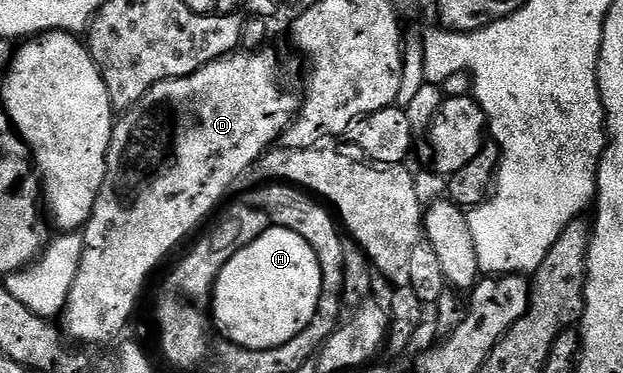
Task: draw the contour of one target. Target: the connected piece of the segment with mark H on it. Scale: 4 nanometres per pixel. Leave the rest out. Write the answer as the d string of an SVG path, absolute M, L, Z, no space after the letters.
M270 227L258 235L250 245L243 247L219 271L213 284L213 325L222 333L230 345L245 349L279 347L295 338L312 321L319 307L322 279L319 261L315 251L301 235L280 227Z

